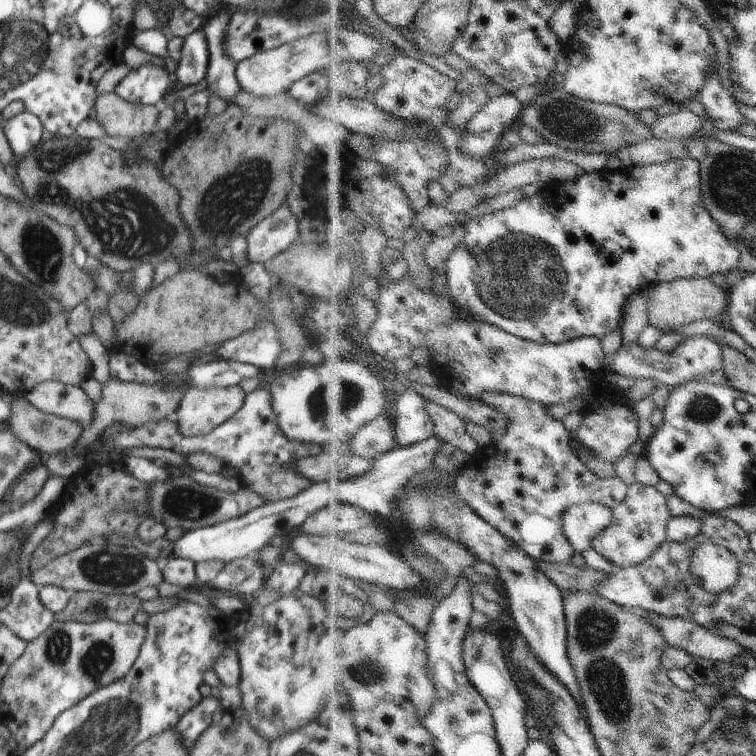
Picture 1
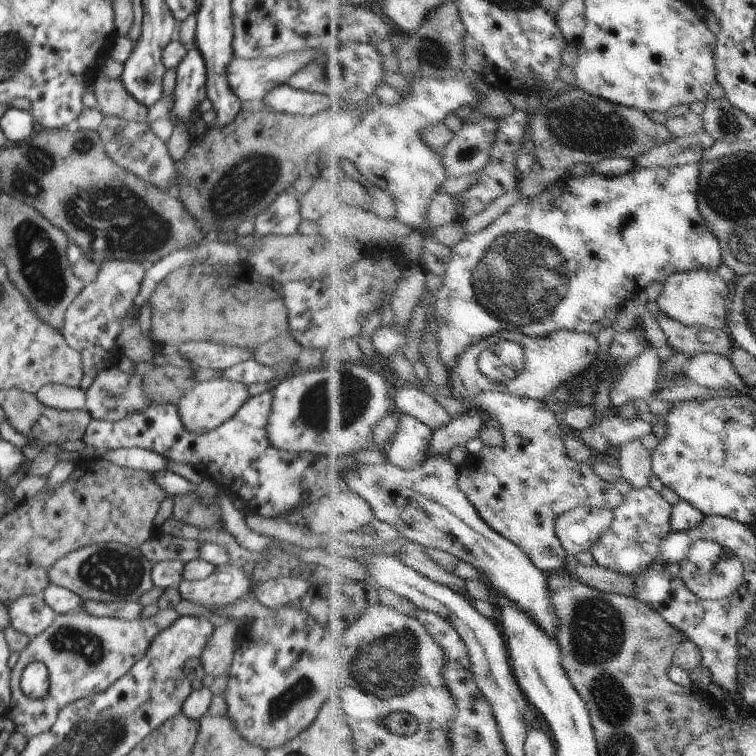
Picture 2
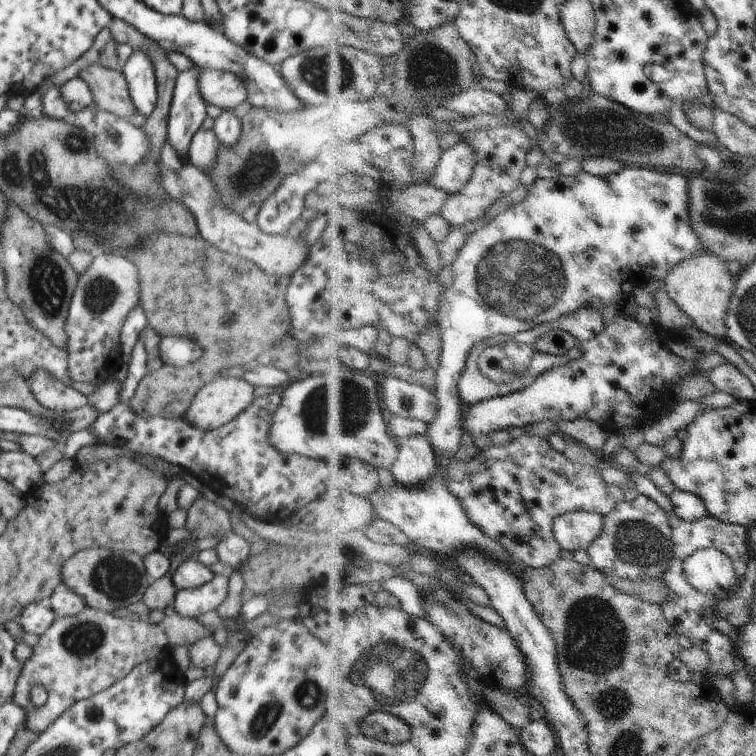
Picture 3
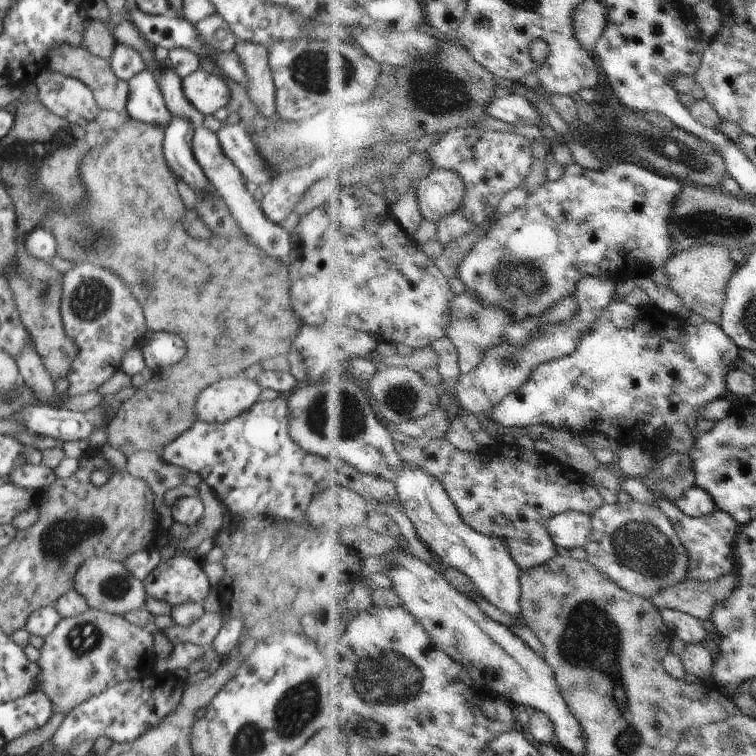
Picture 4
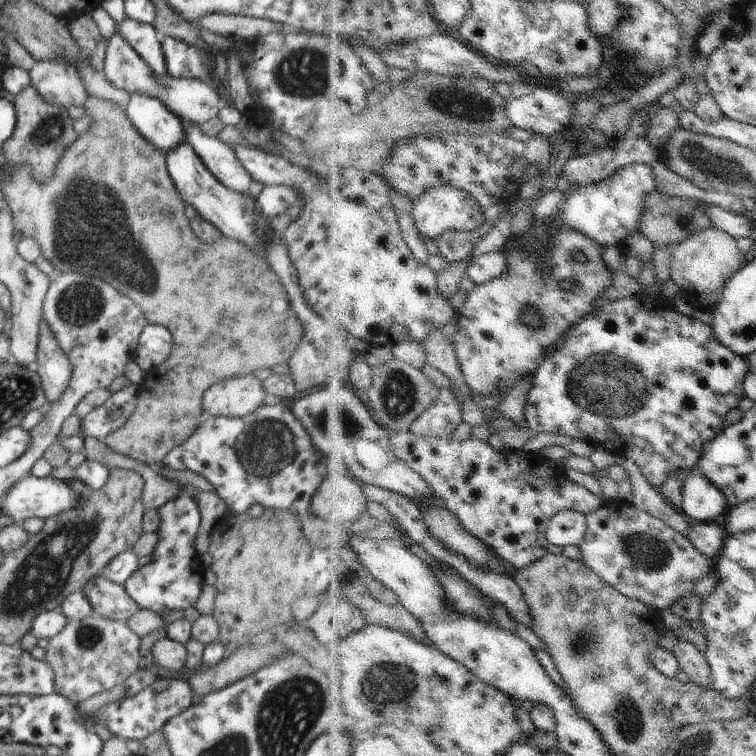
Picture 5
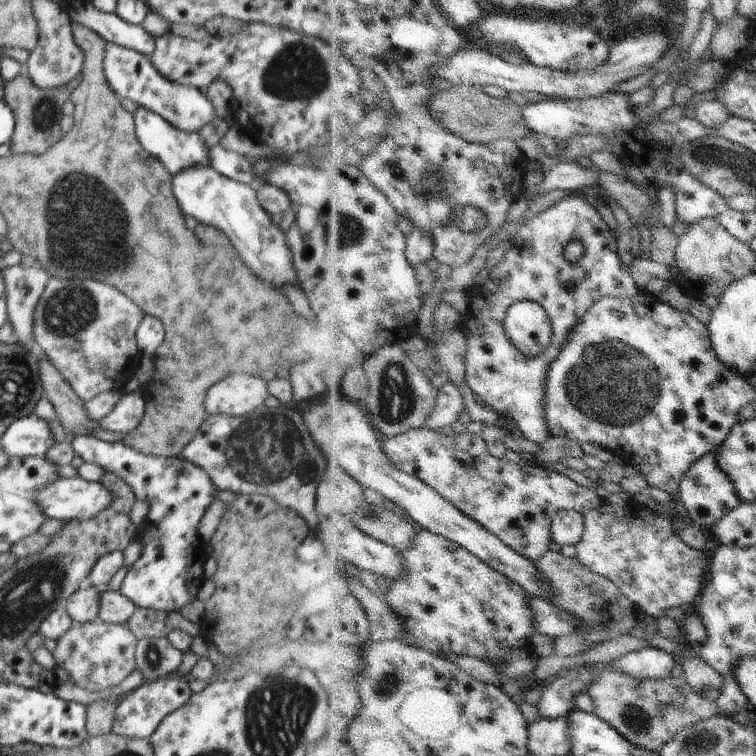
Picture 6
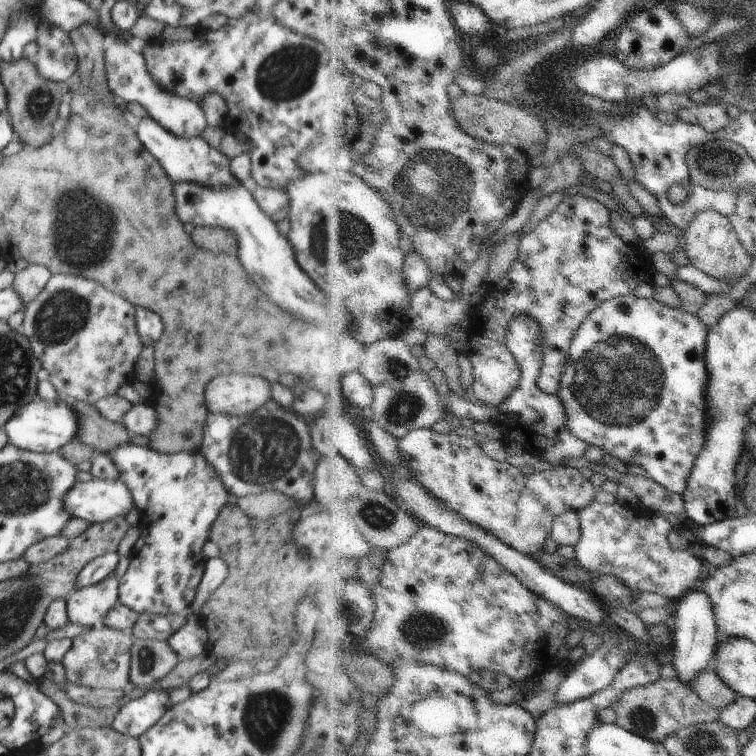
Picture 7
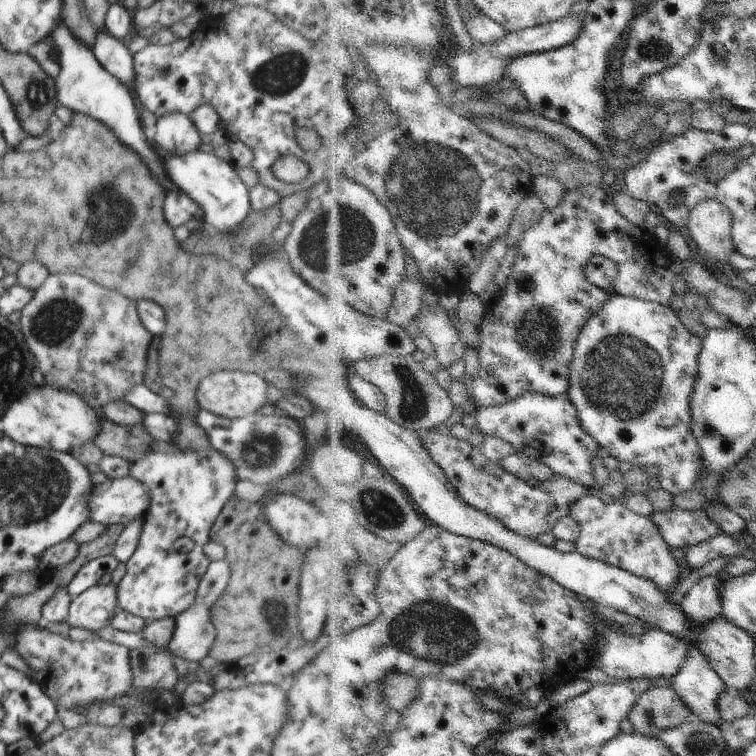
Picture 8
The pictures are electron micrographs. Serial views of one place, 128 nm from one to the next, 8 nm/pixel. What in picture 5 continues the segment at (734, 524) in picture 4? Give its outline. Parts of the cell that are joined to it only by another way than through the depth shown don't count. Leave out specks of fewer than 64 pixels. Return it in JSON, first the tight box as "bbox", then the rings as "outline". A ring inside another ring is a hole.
{"bbox":[687,514,729,560],"outline":[[[727,514],[720,516],[720,520],[714,524],[693,521],[687,537],[696,544],[696,548],[700,552],[704,552],[711,560],[717,560],[721,556],[729,536],[726,522],[728,522]]]}

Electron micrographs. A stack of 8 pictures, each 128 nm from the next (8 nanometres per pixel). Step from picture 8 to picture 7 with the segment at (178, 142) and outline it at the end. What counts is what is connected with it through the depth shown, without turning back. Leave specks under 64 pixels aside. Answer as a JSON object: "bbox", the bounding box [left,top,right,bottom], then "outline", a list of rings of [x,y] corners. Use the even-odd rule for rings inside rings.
{"bbox":[104,39,207,138],"outline":[[[112,39],[105,43],[104,62],[106,82],[119,102],[123,104],[138,102],[138,104],[146,108],[148,114],[162,128],[166,128],[170,134],[174,134],[178,138],[201,136],[202,131],[207,127],[201,103],[162,90],[154,82],[150,72],[146,70],[146,62],[144,62],[144,56],[142,56],[141,51],[135,51],[130,45]]]}

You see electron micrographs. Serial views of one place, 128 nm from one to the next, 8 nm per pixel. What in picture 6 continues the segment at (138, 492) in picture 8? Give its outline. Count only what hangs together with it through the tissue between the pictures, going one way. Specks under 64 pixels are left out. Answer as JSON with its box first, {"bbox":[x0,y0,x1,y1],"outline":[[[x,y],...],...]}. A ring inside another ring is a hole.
{"bbox":[36,477,112,520],"outline":[[[60,477],[36,494],[36,504],[48,518],[90,520],[112,504],[112,492],[100,481]]]}

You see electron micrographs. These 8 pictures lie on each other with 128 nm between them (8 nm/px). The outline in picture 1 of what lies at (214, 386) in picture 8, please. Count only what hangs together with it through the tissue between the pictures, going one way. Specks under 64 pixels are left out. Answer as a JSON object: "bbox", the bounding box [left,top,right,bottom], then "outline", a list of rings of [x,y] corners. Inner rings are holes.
{"bbox":[174,385,246,437],"outline":[[[240,385],[186,389],[174,415],[180,434],[196,437],[212,432],[240,410],[246,395]]]}

